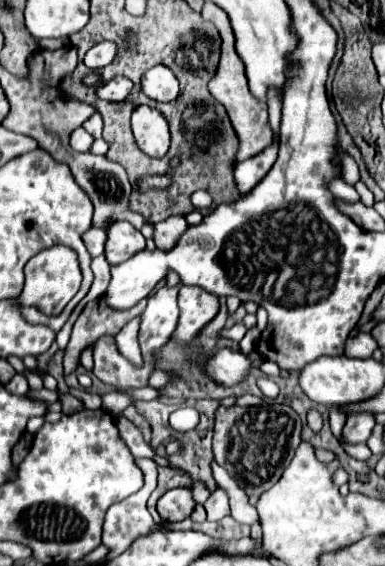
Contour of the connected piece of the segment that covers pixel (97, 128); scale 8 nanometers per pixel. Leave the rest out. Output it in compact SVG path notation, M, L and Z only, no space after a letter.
M98 112L92 114L92 116L82 124L82 128L84 128L88 134L92 134L94 138L100 138L100 134L102 134L102 118L100 118L100 114L98 114Z

